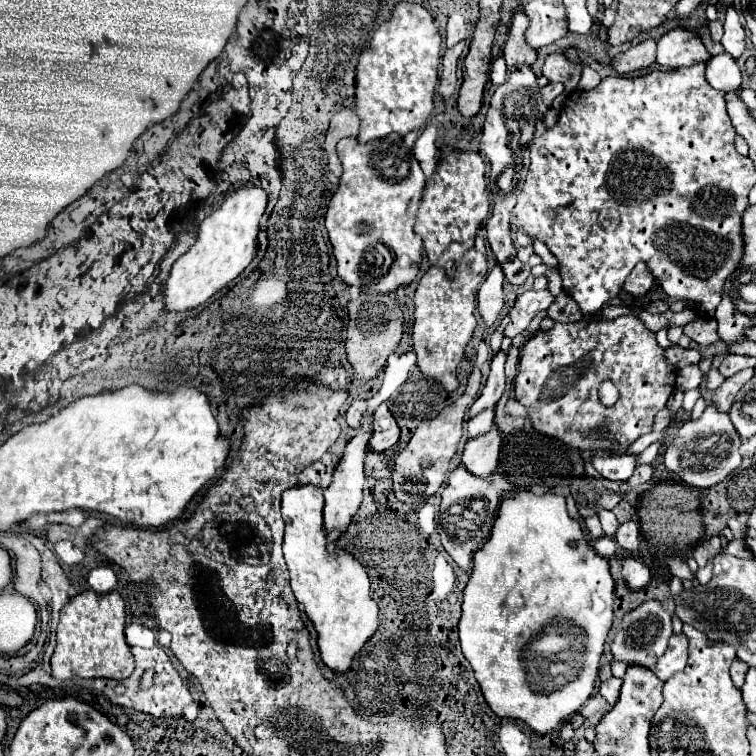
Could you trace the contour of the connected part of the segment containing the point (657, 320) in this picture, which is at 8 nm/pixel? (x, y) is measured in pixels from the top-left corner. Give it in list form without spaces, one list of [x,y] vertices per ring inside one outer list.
[[[641,310],[639,314],[637,314],[637,318],[651,330],[651,332],[659,332],[659,330],[663,330],[663,328],[667,328],[667,324],[663,322],[663,318],[659,316],[659,314],[649,314],[649,312],[645,312],[645,310]]]

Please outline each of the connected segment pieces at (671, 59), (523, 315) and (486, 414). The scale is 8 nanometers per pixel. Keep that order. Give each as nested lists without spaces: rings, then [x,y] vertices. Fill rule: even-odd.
[[[677,26],[669,30],[657,42],[657,64],[665,68],[683,68],[699,62],[709,62],[711,54],[707,52],[699,32]]]
[[[527,290],[527,292],[523,292],[511,310],[511,322],[505,328],[505,336],[515,338],[519,332],[523,332],[529,326],[529,322],[535,318],[537,312],[547,310],[553,302],[555,302],[555,298],[549,290],[541,290],[541,292]]]
[[[495,406],[479,412],[475,418],[471,418],[467,422],[467,430],[469,430],[469,438],[475,438],[479,434],[489,432],[489,428],[493,426],[493,418],[495,418]]]

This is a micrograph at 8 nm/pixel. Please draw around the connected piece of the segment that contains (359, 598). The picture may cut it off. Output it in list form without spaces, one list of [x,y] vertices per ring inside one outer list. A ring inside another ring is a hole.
[[[295,486],[283,492],[281,514],[285,522],[283,554],[291,574],[291,588],[299,608],[309,616],[319,634],[323,662],[345,672],[351,658],[377,630],[377,604],[369,594],[369,576],[349,554],[337,552],[323,534],[323,492],[315,486]]]

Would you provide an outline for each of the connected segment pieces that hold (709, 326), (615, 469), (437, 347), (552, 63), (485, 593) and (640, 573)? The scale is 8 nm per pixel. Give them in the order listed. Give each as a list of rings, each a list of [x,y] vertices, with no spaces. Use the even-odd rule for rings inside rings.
[[[715,318],[693,320],[693,322],[683,326],[683,334],[689,336],[691,340],[695,340],[699,346],[709,346],[709,344],[719,340],[719,336],[717,336],[717,320]]]
[[[597,454],[591,458],[591,462],[597,468],[597,472],[607,480],[627,480],[629,476],[633,476],[637,468],[637,458],[629,458],[629,456]]]
[[[475,248],[467,250],[459,270],[453,278],[445,276],[445,270],[431,266],[419,280],[415,292],[415,324],[413,324],[413,348],[417,352],[419,370],[439,380],[449,392],[457,388],[457,366],[463,358],[465,346],[477,328],[477,292],[487,278],[487,258]]]
[[[549,54],[543,64],[543,76],[549,82],[563,83],[565,95],[569,95],[577,89],[581,74],[581,68],[571,66],[567,60],[563,60],[563,54]]]
[[[517,490],[515,494],[505,496],[491,530],[491,538],[473,554],[473,570],[463,590],[463,614],[459,620],[463,656],[473,666],[475,678],[491,710],[503,718],[523,720],[539,734],[551,734],[569,722],[571,716],[589,700],[599,678],[599,660],[613,626],[613,602],[615,580],[611,576],[609,562],[597,556],[597,552],[589,546],[581,524],[571,518],[561,494],[547,492],[537,496],[531,490]],[[557,618],[569,620],[581,628],[579,652],[573,646],[569,648],[569,660],[561,658],[561,664],[567,670],[561,670],[561,666],[555,670],[553,662],[553,670],[527,672],[521,662],[523,648],[545,624]]]
[[[627,558],[627,560],[621,560],[621,568],[623,568],[621,574],[631,590],[643,590],[649,584],[651,574],[649,574],[649,568],[645,562]]]

